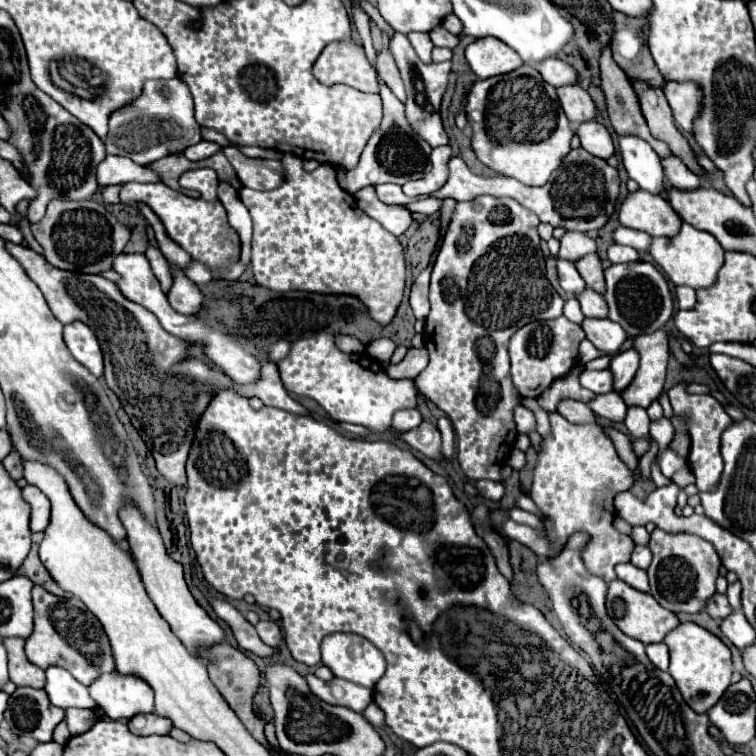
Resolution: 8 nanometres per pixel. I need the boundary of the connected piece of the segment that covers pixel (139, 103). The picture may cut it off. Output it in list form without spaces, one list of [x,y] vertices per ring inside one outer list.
[[[178,76],[172,80],[148,80],[144,84],[144,92],[134,102],[116,110],[110,116],[110,132],[106,138],[108,154],[132,154],[136,164],[150,164],[168,154],[184,152],[188,146],[198,144],[202,140],[200,126],[194,120],[194,104],[192,94],[188,92],[188,84]]]

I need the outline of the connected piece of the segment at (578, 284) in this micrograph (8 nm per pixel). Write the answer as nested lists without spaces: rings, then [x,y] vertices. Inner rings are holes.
[[[558,260],[558,276],[560,276],[560,286],[568,292],[568,294],[580,294],[586,290],[586,284],[582,280],[582,276],[578,274],[576,266],[568,260]]]

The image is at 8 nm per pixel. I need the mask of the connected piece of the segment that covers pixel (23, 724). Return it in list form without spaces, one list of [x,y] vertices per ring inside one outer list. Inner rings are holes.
[[[16,688],[8,702],[8,716],[10,720],[14,718],[14,732],[18,736],[28,736],[38,742],[50,742],[54,728],[64,718],[64,710],[52,706],[44,690]]]

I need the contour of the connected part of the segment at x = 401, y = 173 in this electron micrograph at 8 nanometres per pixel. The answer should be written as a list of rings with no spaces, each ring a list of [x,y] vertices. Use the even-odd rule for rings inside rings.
[[[379,78],[379,83],[380,96],[384,102],[384,118],[382,118],[380,128],[368,140],[368,146],[364,148],[358,166],[354,170],[350,170],[346,174],[346,178],[340,182],[340,186],[350,194],[354,194],[356,190],[360,190],[368,184],[394,182],[394,184],[402,186],[410,180],[418,180],[420,176],[424,176],[424,172],[428,172],[428,168],[432,168],[432,164],[430,164],[430,150],[432,148],[408,126],[406,116],[404,116],[404,104],[392,94],[392,90],[384,84],[382,78]],[[398,132],[402,132],[402,138]],[[400,140],[402,140],[402,146],[400,146]],[[400,148],[402,148],[402,152],[400,152]]]

